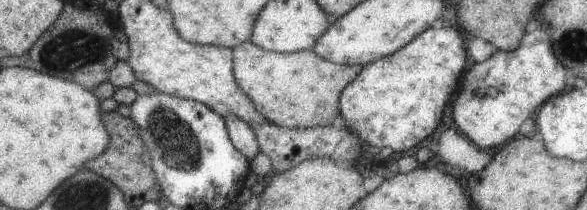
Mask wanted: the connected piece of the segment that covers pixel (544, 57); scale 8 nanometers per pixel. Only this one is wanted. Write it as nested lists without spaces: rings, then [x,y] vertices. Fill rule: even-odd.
[[[532,31],[524,35],[520,45],[512,51],[496,50],[482,63],[475,63],[460,82],[460,93],[453,103],[456,127],[468,135],[478,147],[492,150],[496,145],[512,139],[520,125],[542,107],[548,97],[564,89],[566,67],[560,63],[550,43],[548,33]]]

